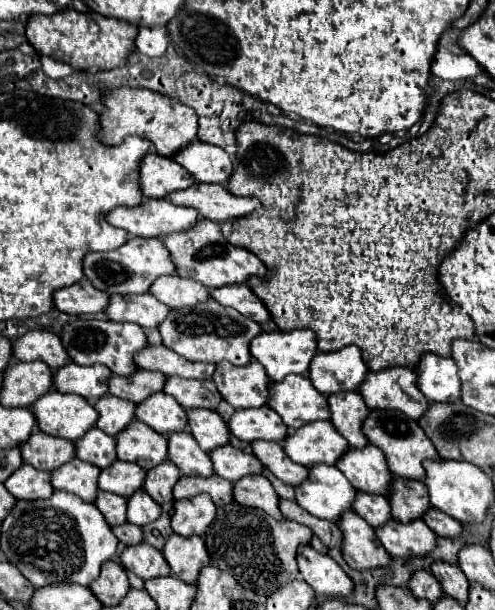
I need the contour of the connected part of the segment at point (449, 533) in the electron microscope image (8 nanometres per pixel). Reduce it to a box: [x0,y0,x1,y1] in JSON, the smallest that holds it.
[423,508,463,540]

